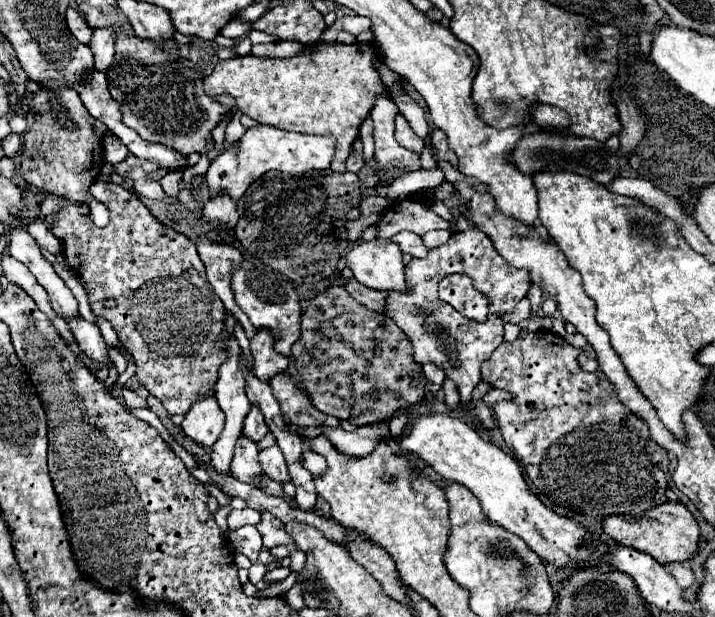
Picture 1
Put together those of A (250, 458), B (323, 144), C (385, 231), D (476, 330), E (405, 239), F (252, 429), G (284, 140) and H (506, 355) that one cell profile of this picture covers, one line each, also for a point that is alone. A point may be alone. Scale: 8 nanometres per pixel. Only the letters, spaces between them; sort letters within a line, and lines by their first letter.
A
B G
C
D
E
F
H

